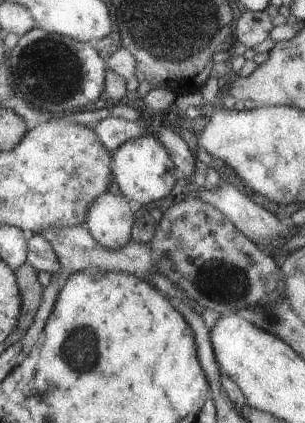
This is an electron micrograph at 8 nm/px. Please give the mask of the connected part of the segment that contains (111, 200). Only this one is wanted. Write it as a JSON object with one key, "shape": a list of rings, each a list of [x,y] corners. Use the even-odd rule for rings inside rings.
{"shape":[[[106,191],[89,205],[84,225],[99,244],[118,249],[132,240],[131,228],[138,222],[133,214],[126,197]]]}

